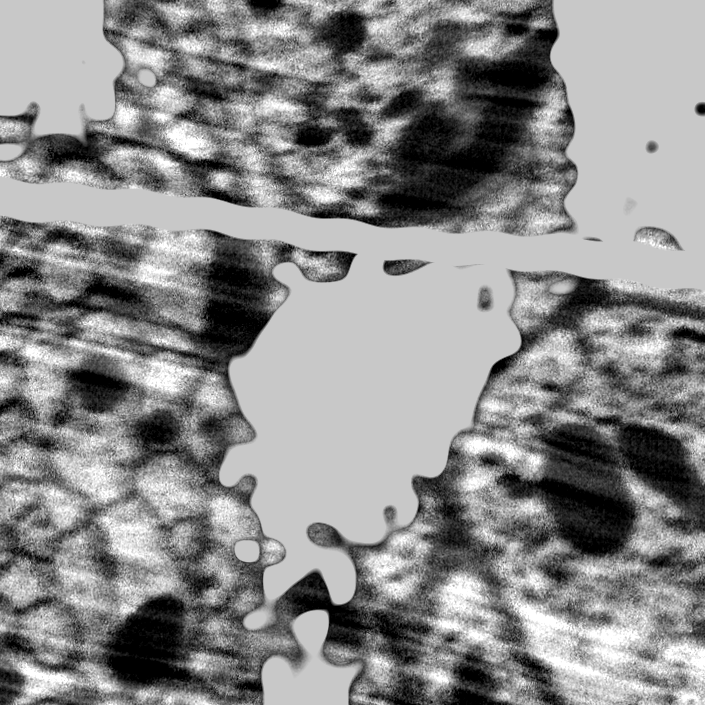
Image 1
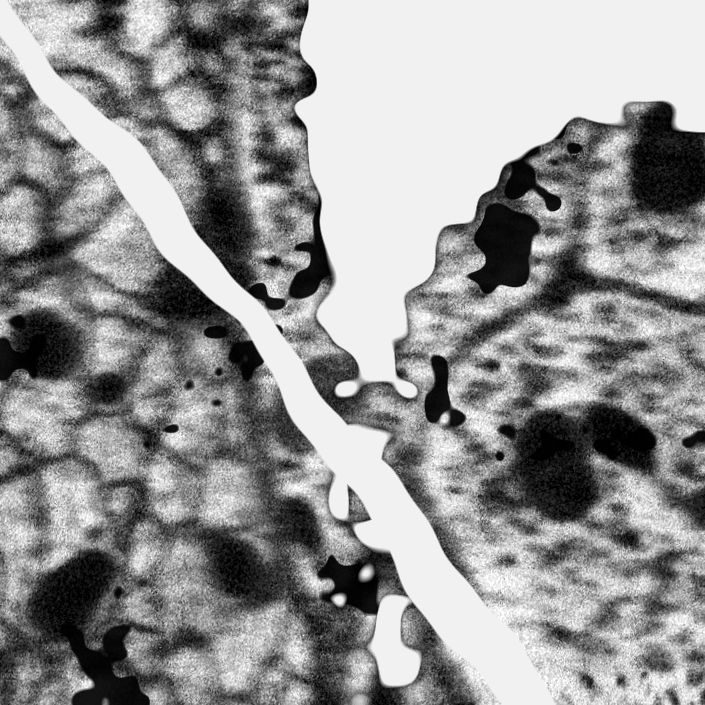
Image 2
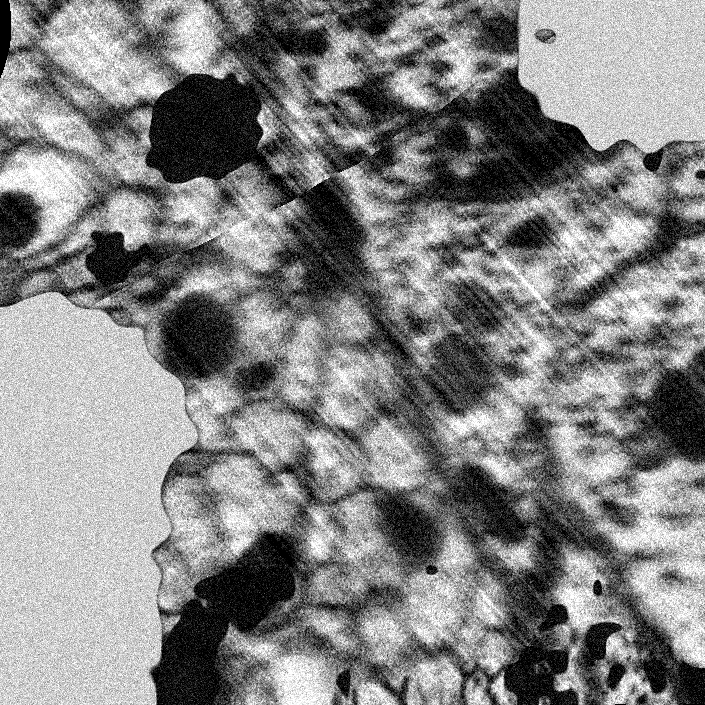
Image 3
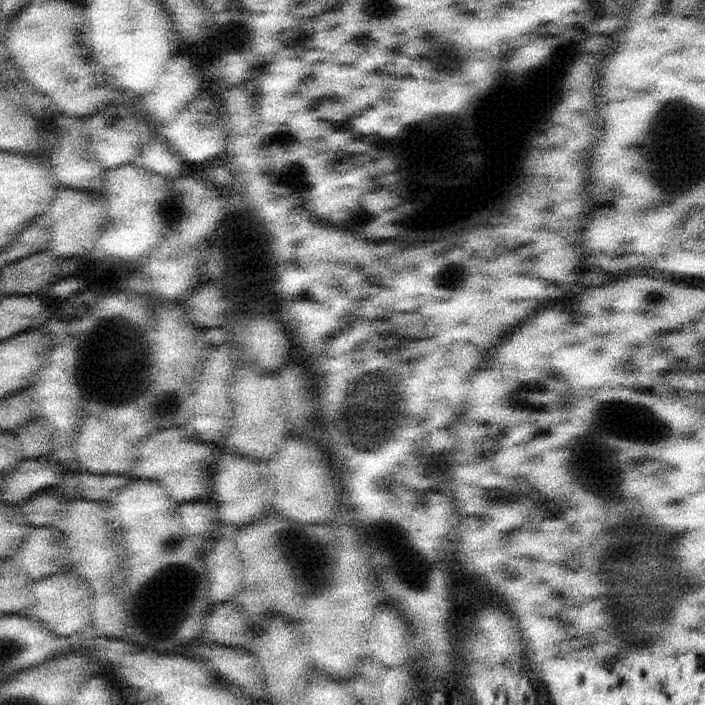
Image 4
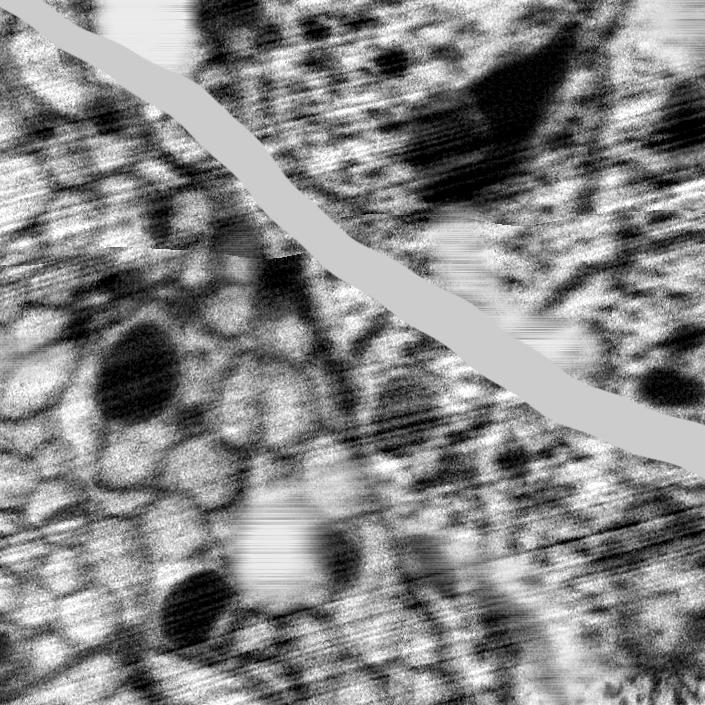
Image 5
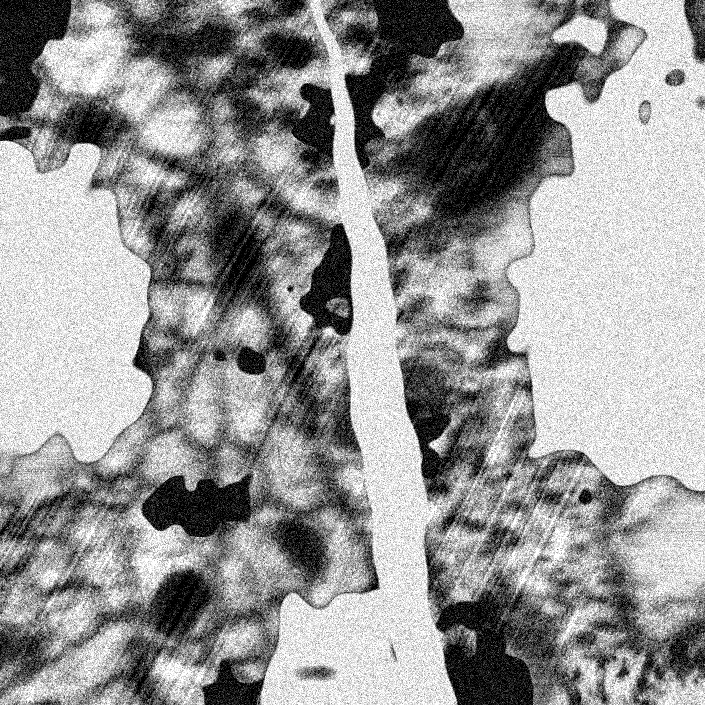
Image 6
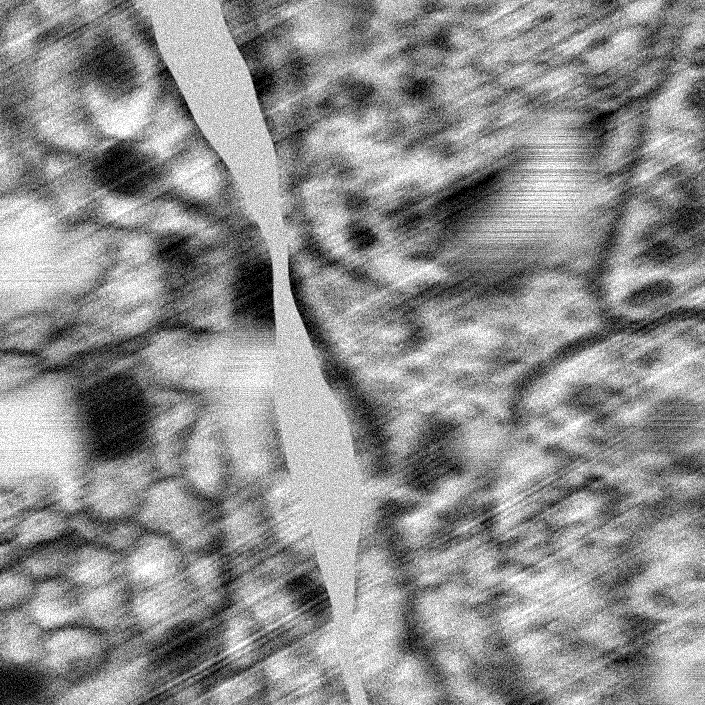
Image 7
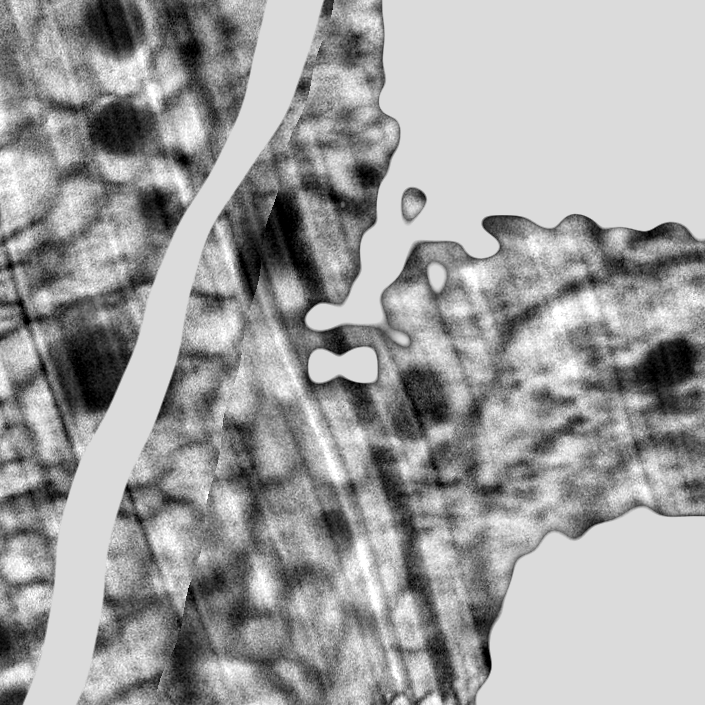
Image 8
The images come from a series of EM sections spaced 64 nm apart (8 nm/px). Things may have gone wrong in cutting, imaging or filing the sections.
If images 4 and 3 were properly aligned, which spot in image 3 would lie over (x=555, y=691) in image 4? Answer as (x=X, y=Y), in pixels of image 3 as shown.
(x=660, y=643)

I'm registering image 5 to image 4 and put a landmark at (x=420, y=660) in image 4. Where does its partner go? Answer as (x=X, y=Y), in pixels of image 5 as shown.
(x=448, y=663)

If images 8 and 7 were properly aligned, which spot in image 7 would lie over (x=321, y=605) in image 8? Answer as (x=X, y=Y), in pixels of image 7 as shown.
(x=299, y=667)

